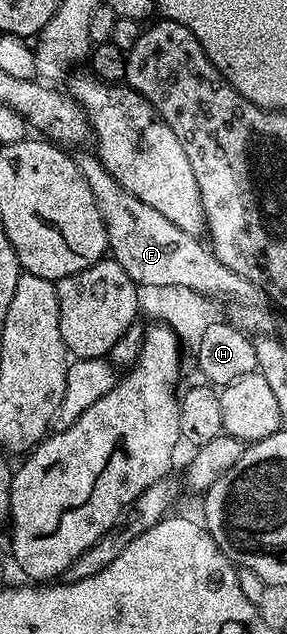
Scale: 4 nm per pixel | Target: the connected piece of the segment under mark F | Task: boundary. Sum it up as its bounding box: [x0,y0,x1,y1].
[76,153,267,306]

